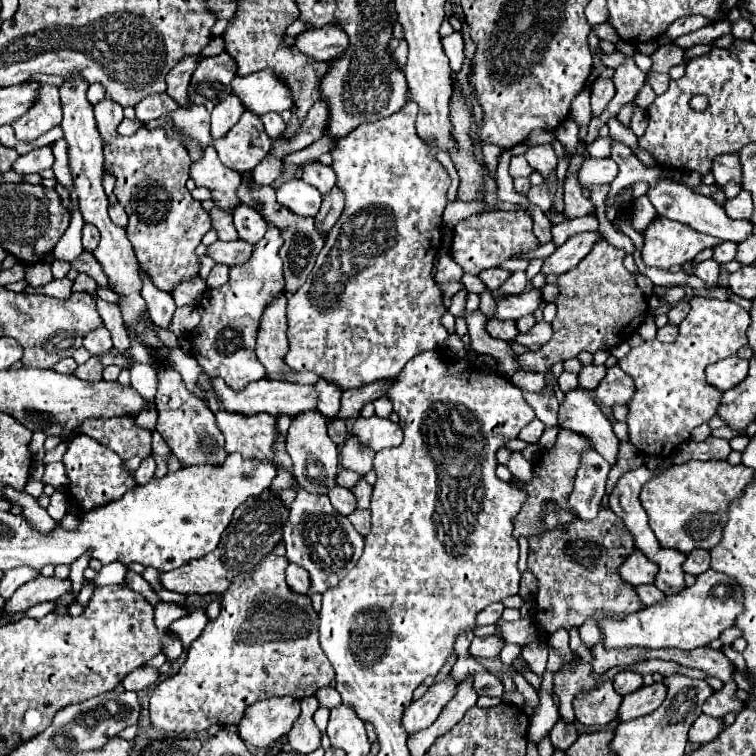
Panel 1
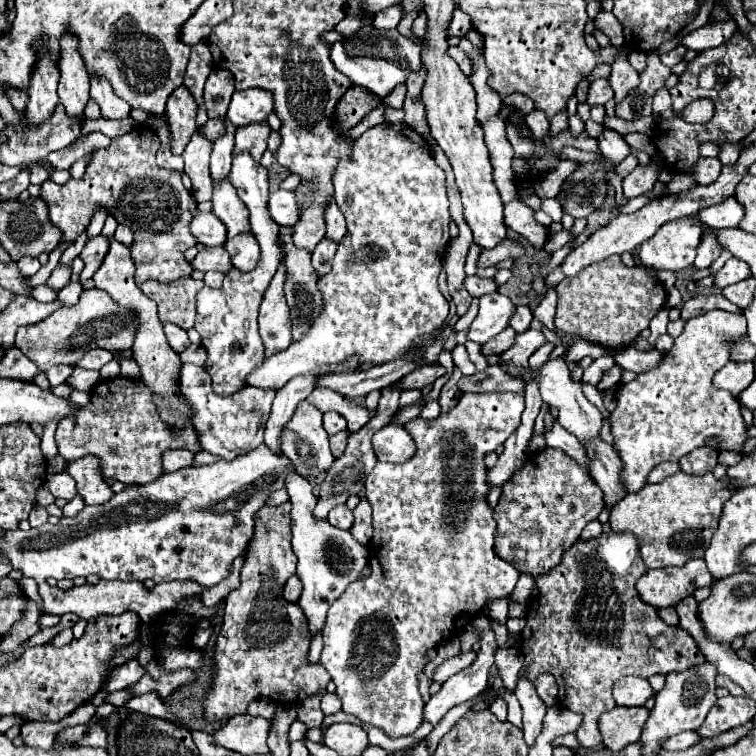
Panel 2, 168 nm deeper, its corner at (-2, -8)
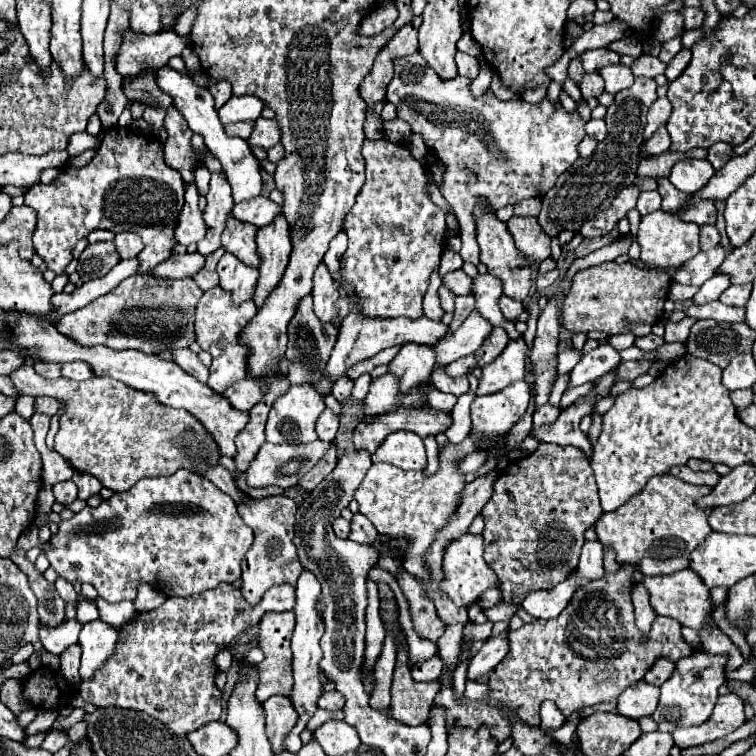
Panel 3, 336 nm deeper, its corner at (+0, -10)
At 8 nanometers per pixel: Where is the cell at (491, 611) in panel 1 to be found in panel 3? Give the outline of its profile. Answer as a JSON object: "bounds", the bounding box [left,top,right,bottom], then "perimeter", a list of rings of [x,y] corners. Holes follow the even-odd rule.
{"bounds":[467,632,509,680],"perimeter":[[[501,632],[497,636],[491,636],[483,644],[483,648],[477,652],[477,656],[471,660],[469,670],[467,670],[467,678],[475,680],[483,674],[489,674],[507,654],[509,654],[509,634]]]}

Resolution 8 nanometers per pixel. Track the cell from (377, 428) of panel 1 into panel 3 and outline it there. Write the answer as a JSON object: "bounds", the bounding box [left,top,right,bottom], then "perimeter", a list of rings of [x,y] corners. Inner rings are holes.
{"bounds":[373,432,427,470],"perimeter":[[[413,432],[391,434],[373,454],[375,462],[389,462],[403,470],[423,470],[427,466],[423,440]]]}

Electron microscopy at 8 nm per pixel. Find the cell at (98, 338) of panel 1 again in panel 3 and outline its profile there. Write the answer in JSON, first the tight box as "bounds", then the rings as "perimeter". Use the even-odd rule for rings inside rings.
{"bounds":[61,362,93,382],"perimeter":[[[69,362],[69,364],[63,364],[61,368],[61,374],[69,380],[77,380],[77,382],[83,382],[83,380],[89,380],[93,376],[93,372],[89,370],[89,366],[85,362]]]}

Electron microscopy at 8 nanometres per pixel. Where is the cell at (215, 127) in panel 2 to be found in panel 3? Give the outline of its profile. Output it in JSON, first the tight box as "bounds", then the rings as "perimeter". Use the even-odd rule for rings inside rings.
{"bounds":[225,122,253,140],"perimeter":[[[237,122],[237,124],[227,124],[225,126],[225,132],[229,136],[239,136],[243,140],[249,138],[249,134],[253,132],[253,122]]]}

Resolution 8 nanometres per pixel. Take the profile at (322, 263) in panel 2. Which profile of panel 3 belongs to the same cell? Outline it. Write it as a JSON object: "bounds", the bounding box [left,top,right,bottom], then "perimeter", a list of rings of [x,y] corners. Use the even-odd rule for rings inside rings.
{"bounds":[313,264,337,322],"perimeter":[[[319,264],[313,278],[313,310],[321,322],[333,322],[337,316],[337,298],[337,284],[333,282],[325,264]]]}

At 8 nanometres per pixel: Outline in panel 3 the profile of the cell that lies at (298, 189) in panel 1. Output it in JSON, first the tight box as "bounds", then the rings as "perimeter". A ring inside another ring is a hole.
{"bounds":[233,196,281,228],"perimeter":[[[257,196],[253,200],[245,200],[235,204],[233,208],[233,216],[241,222],[249,222],[257,228],[267,226],[277,214],[281,212],[281,206],[277,206],[275,202],[271,202],[265,196]]]}

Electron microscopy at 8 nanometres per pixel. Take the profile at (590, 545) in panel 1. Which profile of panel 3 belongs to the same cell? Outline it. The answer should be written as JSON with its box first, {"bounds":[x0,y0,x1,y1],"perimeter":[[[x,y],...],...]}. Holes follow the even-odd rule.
{"bounds":[435,566,693,744],"perimeter":[[[621,566],[617,574],[605,574],[601,580],[577,590],[557,618],[523,624],[523,628],[509,632],[511,652],[493,668],[487,680],[487,700],[471,702],[465,696],[457,700],[453,688],[443,688],[435,698],[435,706],[445,708],[447,732],[449,726],[469,726],[473,730],[485,726],[493,734],[493,740],[503,744],[511,738],[511,714],[527,726],[539,726],[539,708],[545,698],[553,700],[569,716],[575,710],[617,698],[627,686],[639,682],[659,656],[673,662],[689,656],[693,650],[683,640],[681,626],[673,618],[657,616],[649,642],[641,642],[631,602],[633,572],[633,566]]]}

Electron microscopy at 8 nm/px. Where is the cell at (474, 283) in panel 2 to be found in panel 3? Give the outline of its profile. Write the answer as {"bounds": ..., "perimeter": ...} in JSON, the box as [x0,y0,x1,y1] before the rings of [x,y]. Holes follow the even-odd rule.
{"bounds":[441,270,471,294],"perimeter":[[[463,270],[447,272],[441,278],[441,284],[445,284],[445,288],[449,288],[453,294],[469,294],[471,292],[471,278]]]}

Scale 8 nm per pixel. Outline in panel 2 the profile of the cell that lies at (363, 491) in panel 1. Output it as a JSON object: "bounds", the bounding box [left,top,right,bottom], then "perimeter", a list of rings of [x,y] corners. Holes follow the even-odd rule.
{"bounds":[351,498,373,544],"perimeter":[[[363,498],[357,504],[357,508],[353,510],[353,514],[355,514],[355,524],[351,526],[351,534],[361,544],[367,544],[371,540],[371,534],[373,534],[373,528],[371,528],[371,504]]]}

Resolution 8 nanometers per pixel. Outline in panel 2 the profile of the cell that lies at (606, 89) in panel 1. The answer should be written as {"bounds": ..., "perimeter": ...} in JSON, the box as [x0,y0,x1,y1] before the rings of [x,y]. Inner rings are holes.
{"bounds":[587,80,613,106],"perimeter":[[[595,80],[595,82],[591,82],[589,98],[587,98],[589,106],[603,106],[611,98],[613,98],[613,92],[611,92],[611,86],[609,86],[609,80]]]}

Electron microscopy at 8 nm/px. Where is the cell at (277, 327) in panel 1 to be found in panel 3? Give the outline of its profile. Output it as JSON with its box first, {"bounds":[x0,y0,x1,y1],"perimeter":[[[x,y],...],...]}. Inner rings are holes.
{"bounds":[253,214,291,306],"perimeter":[[[283,214],[273,218],[269,226],[257,230],[257,250],[261,256],[261,266],[253,302],[255,306],[261,306],[269,296],[269,292],[279,284],[291,254],[289,222],[285,222]]]}

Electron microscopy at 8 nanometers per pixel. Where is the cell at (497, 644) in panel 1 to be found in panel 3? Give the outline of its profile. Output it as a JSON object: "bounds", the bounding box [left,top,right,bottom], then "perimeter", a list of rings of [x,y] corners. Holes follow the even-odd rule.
{"bounds":[411,656,443,682],"perimeter":[[[431,656],[429,660],[425,660],[425,662],[411,668],[411,674],[413,674],[413,678],[417,678],[417,682],[439,680],[441,672],[443,672],[443,662],[437,656]]]}

